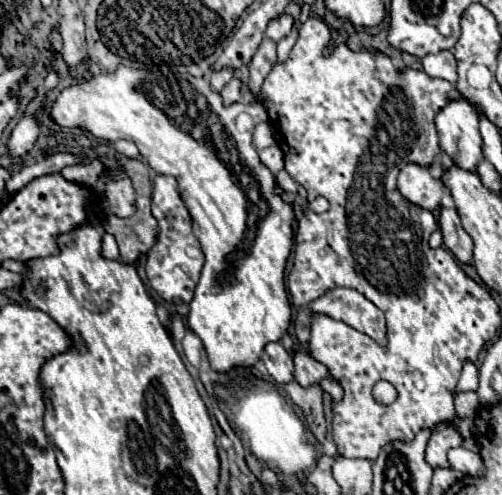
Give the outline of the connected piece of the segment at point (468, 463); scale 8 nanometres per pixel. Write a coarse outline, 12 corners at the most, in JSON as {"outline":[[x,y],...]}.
{"outline":[[463,445],[449,451],[449,463],[463,475],[479,477],[483,459]]}

